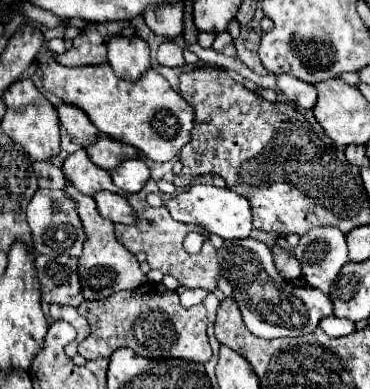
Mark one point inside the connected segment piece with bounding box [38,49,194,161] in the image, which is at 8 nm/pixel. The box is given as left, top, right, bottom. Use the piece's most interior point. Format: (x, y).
(149, 114)

